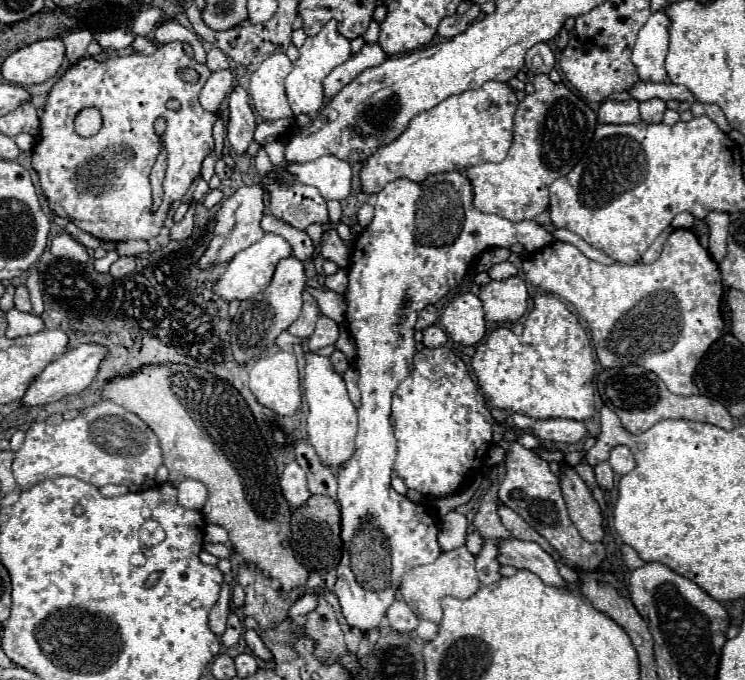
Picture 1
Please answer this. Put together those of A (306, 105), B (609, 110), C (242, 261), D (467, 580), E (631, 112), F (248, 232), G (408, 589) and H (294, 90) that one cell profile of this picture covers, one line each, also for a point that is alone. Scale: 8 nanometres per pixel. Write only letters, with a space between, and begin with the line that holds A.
A H
B E
C
D G
F

